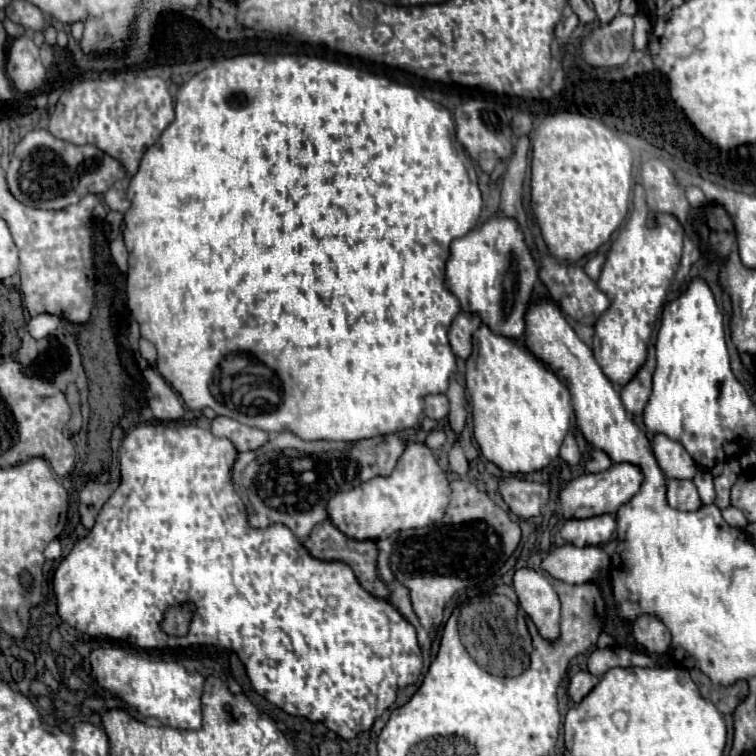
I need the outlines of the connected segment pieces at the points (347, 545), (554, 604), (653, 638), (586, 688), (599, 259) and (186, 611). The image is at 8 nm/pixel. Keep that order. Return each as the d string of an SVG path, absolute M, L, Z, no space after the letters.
M325 519L325 521L321 521L321 525L317 525L317 527L313 529L313 533L309 535L309 541L305 541L303 545L311 551L313 557L327 559L327 561L345 561L345 563L349 563L349 565L353 567L359 583L361 583L371 595L375 595L375 597L379 597L379 599L387 599L387 597L391 595L389 587L387 587L387 585L381 581L381 577L379 577L379 569L377 569L377 553L379 553L379 551L377 551L377 543L375 543L375 541L371 541L371 539L367 539L367 541L351 539L351 537L347 537L345 533L341 533L329 519Z
M517 569L513 575L513 589L519 605L529 613L539 633L545 639L555 639L559 633L559 597L549 579L533 569Z
M639 615L633 621L633 635L649 653L665 653L671 643L669 629L655 615Z
M577 671L569 683L569 697L575 703L579 703L597 683L599 683L599 679L595 675L591 675L589 671Z
M597 253L597 255L593 255L587 263L585 263L585 273L593 279L593 281L597 281L599 279L599 273L601 273L601 267L603 267L603 263L605 263L605 257L601 255L601 253Z
M183 605L183 607L173 607L169 609L165 621L161 623L163 631L169 633L169 635L185 635L187 629L189 629L189 621L191 621L191 615L193 615L193 605Z

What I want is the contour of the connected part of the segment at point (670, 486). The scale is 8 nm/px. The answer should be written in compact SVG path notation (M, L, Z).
M667 479L667 503L679 511L695 511L701 507L697 487L687 479Z

